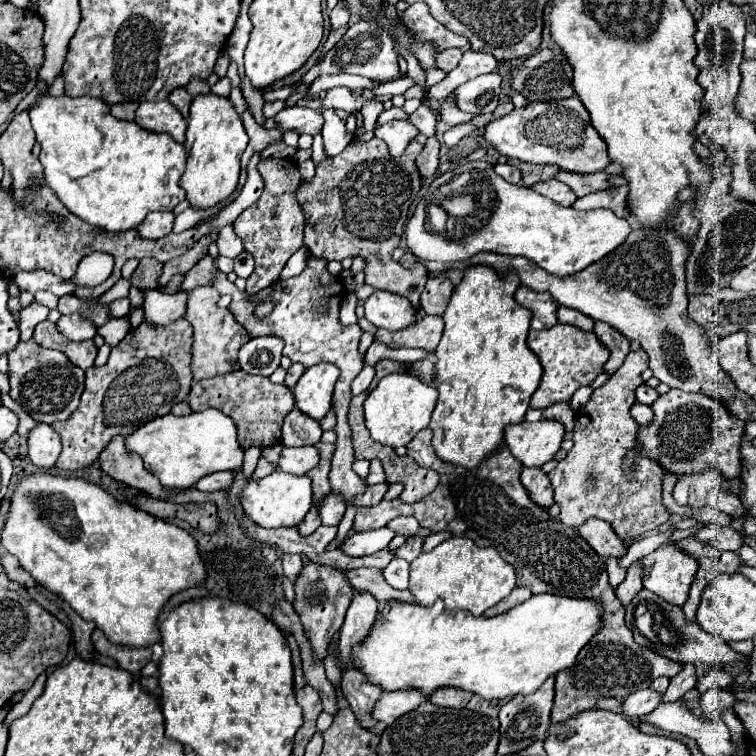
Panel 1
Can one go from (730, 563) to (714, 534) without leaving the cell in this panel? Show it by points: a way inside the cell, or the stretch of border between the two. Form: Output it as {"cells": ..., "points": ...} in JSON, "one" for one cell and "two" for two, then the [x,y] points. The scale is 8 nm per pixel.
{"cells":"two","points":[[690,537],[700,540],[702,543],[709,543],[710,545],[713,545],[714,547],[717,547],[721,550],[738,552]]}

